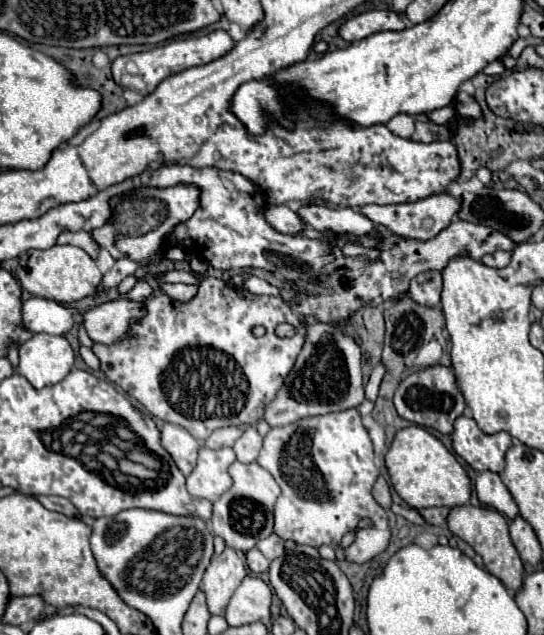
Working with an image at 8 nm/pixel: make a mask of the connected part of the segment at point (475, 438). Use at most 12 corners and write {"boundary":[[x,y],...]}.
{"boundary":[[473,418],[453,424],[453,450],[473,470],[501,472],[507,432],[483,434]]}

